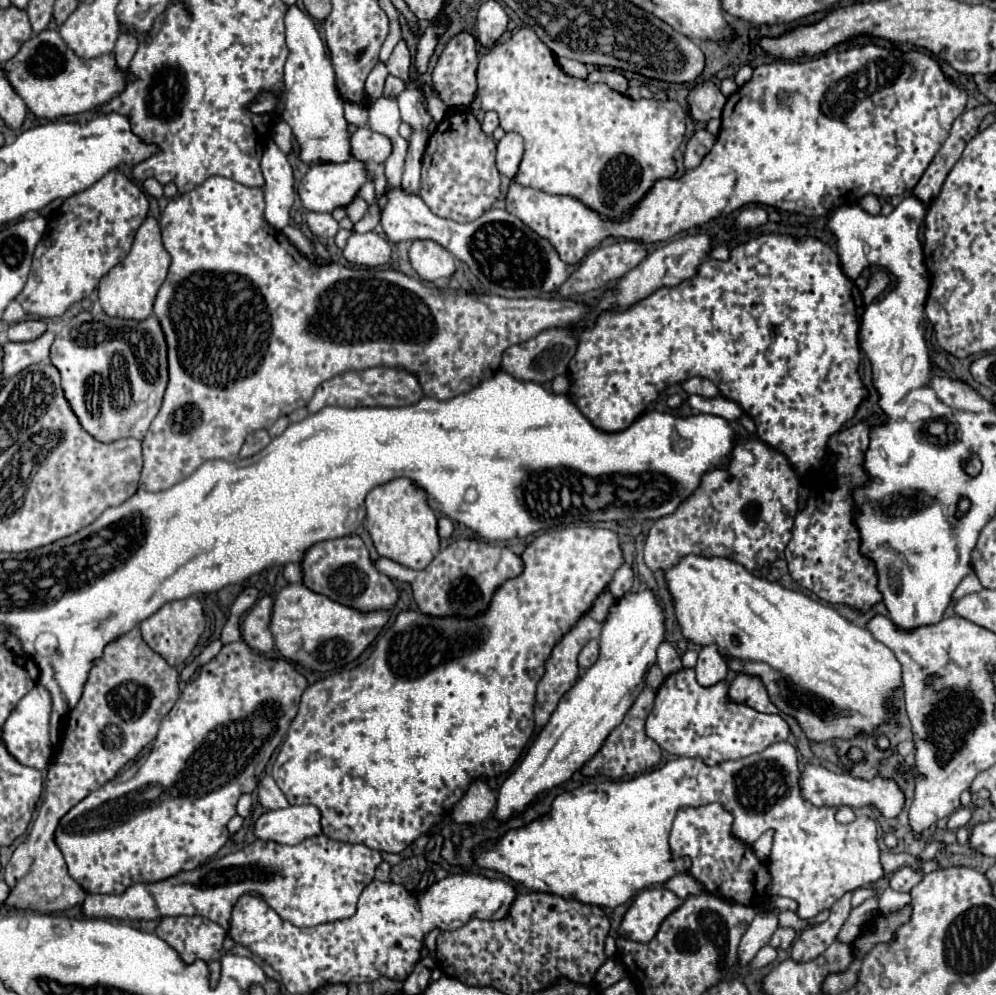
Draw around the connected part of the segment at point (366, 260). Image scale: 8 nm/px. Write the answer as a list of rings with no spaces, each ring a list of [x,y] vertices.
[[[376,232],[366,234],[352,234],[344,248],[344,258],[352,264],[362,266],[382,266],[390,260],[390,244]]]

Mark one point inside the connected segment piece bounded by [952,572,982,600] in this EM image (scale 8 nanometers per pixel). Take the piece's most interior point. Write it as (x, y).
(970, 584)

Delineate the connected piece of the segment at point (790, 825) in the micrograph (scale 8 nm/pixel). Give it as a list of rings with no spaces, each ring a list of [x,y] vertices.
[[[790,742],[772,744],[764,752],[740,760],[728,760],[720,766],[706,766],[696,758],[676,758],[666,762],[662,768],[654,768],[630,780],[594,782],[572,792],[564,792],[552,802],[550,816],[534,820],[520,830],[510,830],[492,850],[476,848],[474,854],[480,866],[498,870],[526,888],[560,894],[562,898],[576,898],[584,904],[616,908],[640,890],[664,884],[676,874],[688,872],[690,858],[674,858],[668,844],[672,822],[682,808],[698,808],[718,802],[734,816],[732,834],[738,840],[754,844],[764,832],[774,830],[774,846],[768,860],[768,874],[772,880],[766,886],[766,894],[796,900],[798,916],[802,920],[812,920],[820,912],[830,910],[832,904],[846,892],[854,892],[870,882],[876,882],[884,876],[884,872],[878,858],[880,850],[876,842],[876,824],[868,816],[858,816],[848,826],[836,822],[834,806],[814,806],[800,794],[800,776],[798,750]]]

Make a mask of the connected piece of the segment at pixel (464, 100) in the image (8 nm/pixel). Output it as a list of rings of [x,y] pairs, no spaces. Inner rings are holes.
[[[460,32],[456,34],[446,48],[442,50],[436,68],[432,70],[432,88],[438,94],[438,98],[454,112],[460,108],[470,108],[474,98],[478,96],[478,82],[476,82],[476,72],[478,72],[478,54],[476,54],[476,38],[470,32]]]

